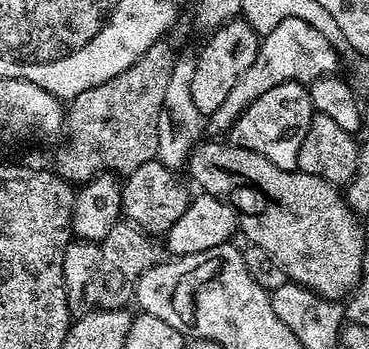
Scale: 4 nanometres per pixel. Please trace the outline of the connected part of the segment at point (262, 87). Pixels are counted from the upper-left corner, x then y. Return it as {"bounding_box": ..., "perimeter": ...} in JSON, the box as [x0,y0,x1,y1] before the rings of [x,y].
{"bounding_box":[209,18,340,135],"perimeter":[[[295,18],[280,20],[280,24],[276,28],[272,28],[272,32],[268,32],[259,41],[256,60],[252,60],[248,72],[244,72],[244,76],[240,76],[240,80],[234,85],[232,92],[228,92],[224,104],[220,104],[220,108],[216,108],[216,112],[209,114],[209,133],[211,130],[214,133],[211,135],[225,135],[233,126],[234,121],[242,115],[244,108],[248,108],[248,104],[252,104],[252,100],[260,100],[260,96],[264,96],[264,92],[272,92],[272,88],[276,88],[280,84],[285,82],[309,84],[324,74],[335,73],[339,69],[337,67],[338,58],[340,58],[339,51],[335,50],[334,45],[324,36],[320,36],[320,32],[316,32],[316,28],[312,28],[312,24],[304,24],[304,20]]]}

